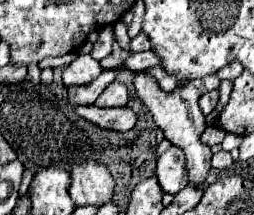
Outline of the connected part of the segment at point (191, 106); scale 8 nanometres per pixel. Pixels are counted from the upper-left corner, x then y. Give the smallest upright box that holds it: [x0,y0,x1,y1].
[135,72,221,186]

